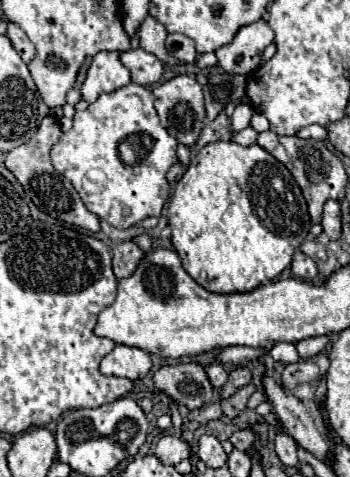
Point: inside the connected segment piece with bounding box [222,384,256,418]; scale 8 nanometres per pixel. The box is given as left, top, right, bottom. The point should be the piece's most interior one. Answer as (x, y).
(236, 403)

